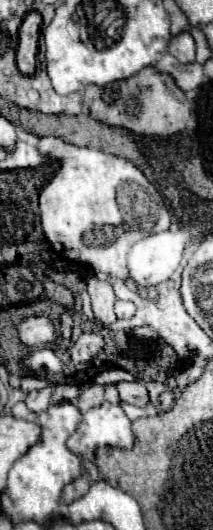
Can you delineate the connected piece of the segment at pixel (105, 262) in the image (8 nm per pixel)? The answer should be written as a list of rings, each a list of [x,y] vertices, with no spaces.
[[[42,138],[40,150],[46,156],[52,156],[62,162],[60,172],[48,182],[48,186],[40,192],[40,218],[42,218],[42,230],[52,244],[52,248],[76,262],[90,264],[96,272],[104,272],[108,276],[126,280],[128,278],[128,266],[126,266],[126,254],[130,246],[144,238],[146,234],[152,234],[156,230],[166,230],[170,226],[170,212],[166,204],[162,202],[162,196],[158,190],[148,182],[148,178],[142,174],[140,168],[136,168],[130,160],[106,154],[102,150],[94,148],[78,148],[74,144],[68,144],[60,138]]]

